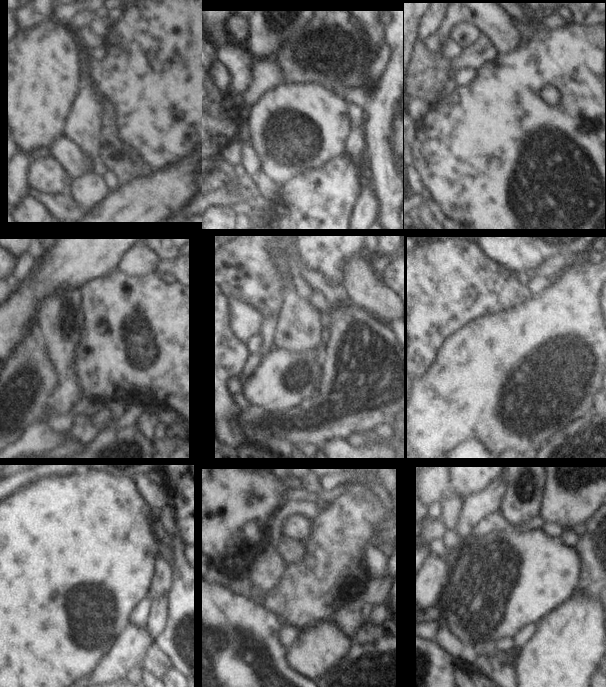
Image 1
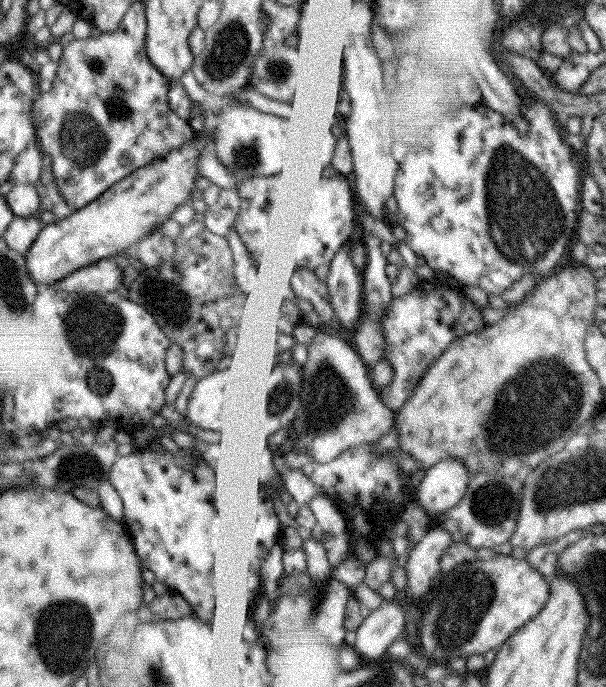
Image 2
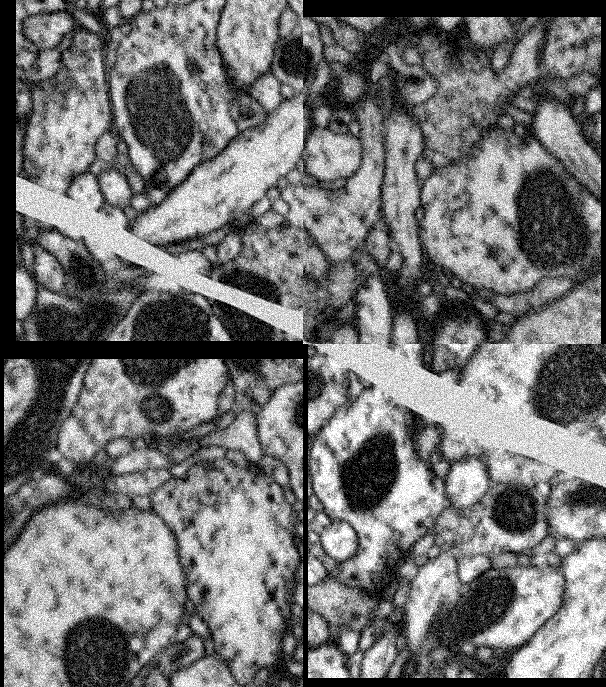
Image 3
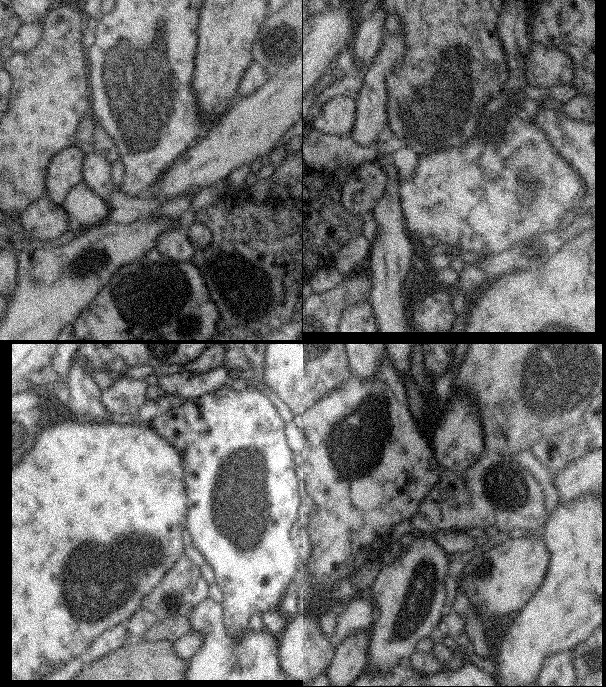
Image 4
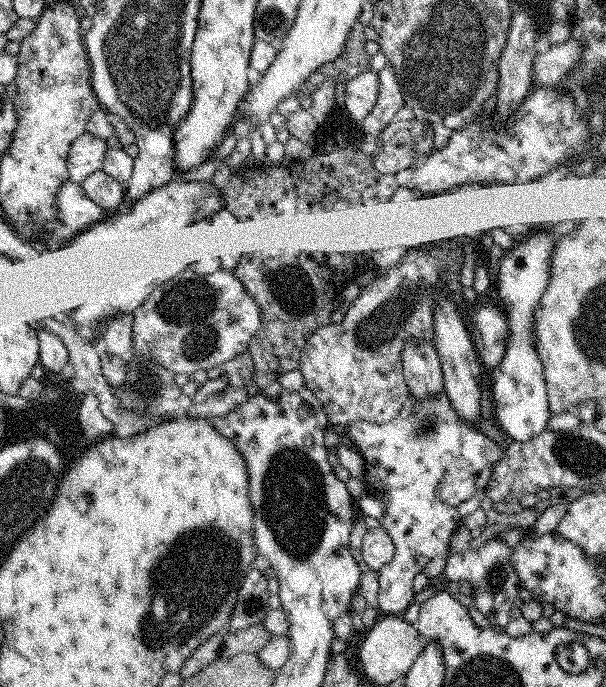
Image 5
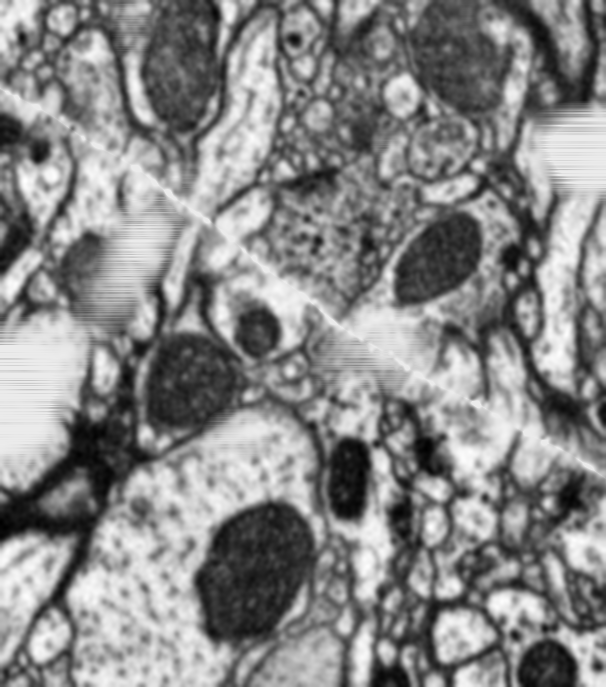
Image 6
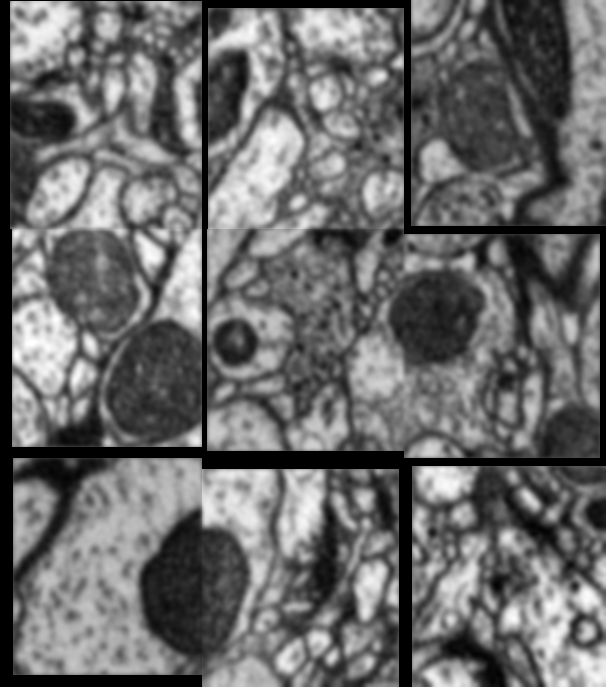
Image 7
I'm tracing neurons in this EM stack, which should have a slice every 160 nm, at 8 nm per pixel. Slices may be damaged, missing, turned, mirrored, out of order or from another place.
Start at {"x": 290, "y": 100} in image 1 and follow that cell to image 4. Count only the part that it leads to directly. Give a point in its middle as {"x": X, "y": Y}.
{"x": 337, "y": 118}

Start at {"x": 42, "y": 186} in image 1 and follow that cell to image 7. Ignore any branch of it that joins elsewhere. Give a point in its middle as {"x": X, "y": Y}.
{"x": 143, "y": 199}

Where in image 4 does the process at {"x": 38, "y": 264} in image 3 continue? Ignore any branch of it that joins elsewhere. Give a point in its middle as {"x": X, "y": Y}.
{"x": 44, "y": 220}

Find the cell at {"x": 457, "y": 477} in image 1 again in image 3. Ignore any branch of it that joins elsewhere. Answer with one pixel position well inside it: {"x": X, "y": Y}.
{"x": 468, "y": 480}

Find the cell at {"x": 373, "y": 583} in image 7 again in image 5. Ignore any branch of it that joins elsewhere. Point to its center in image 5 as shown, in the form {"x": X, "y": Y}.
{"x": 378, "y": 550}

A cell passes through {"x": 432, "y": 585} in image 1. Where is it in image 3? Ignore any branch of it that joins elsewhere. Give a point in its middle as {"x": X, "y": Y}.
{"x": 376, "y": 661}

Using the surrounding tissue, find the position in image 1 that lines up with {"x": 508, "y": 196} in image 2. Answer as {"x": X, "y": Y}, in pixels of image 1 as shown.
{"x": 538, "y": 161}

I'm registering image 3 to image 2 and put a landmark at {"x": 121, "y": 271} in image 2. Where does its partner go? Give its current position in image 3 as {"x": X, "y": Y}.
{"x": 197, "y": 258}

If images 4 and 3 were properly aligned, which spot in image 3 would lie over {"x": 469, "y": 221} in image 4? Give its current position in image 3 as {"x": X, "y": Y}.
{"x": 487, "y": 260}

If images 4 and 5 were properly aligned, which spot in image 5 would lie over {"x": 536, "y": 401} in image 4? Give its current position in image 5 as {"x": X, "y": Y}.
{"x": 584, "y": 364}

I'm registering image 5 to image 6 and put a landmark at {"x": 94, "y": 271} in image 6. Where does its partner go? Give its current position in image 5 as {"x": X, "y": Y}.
{"x": 42, "y": 230}

